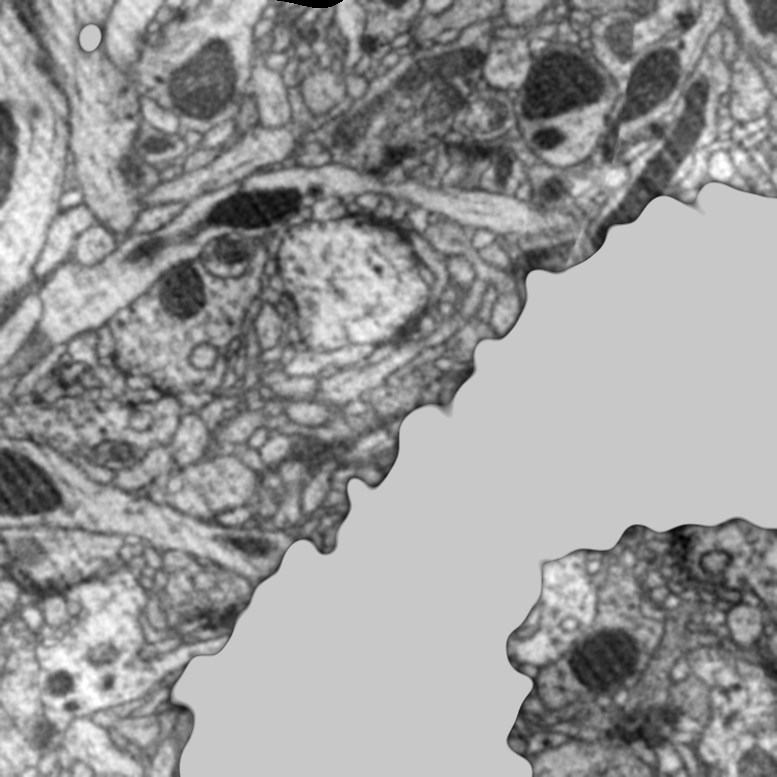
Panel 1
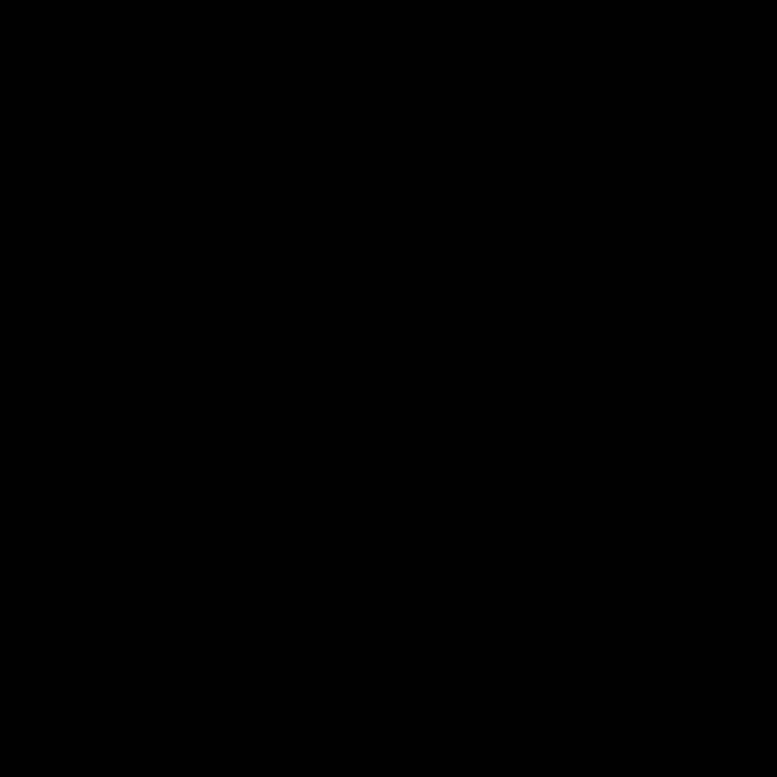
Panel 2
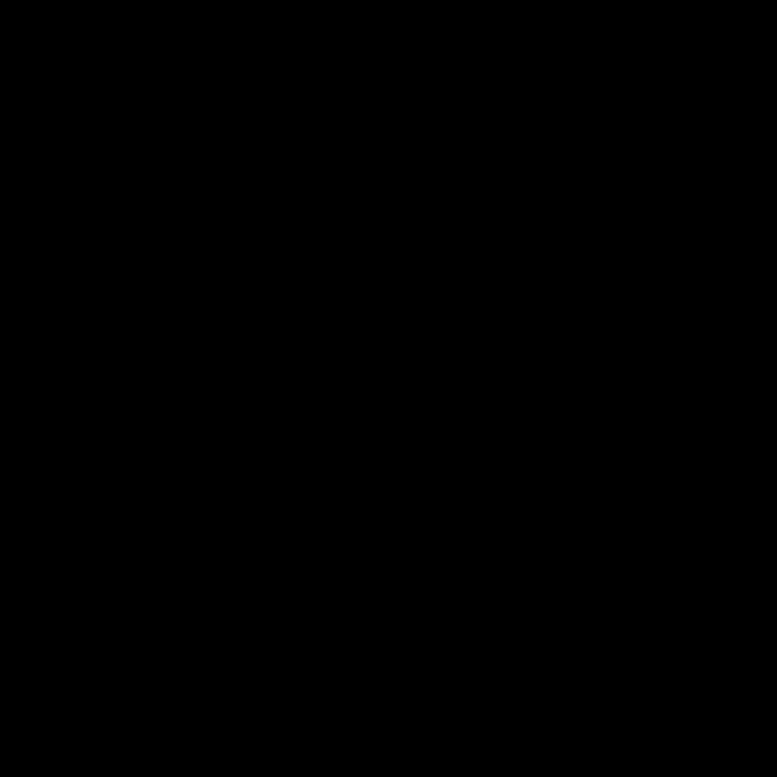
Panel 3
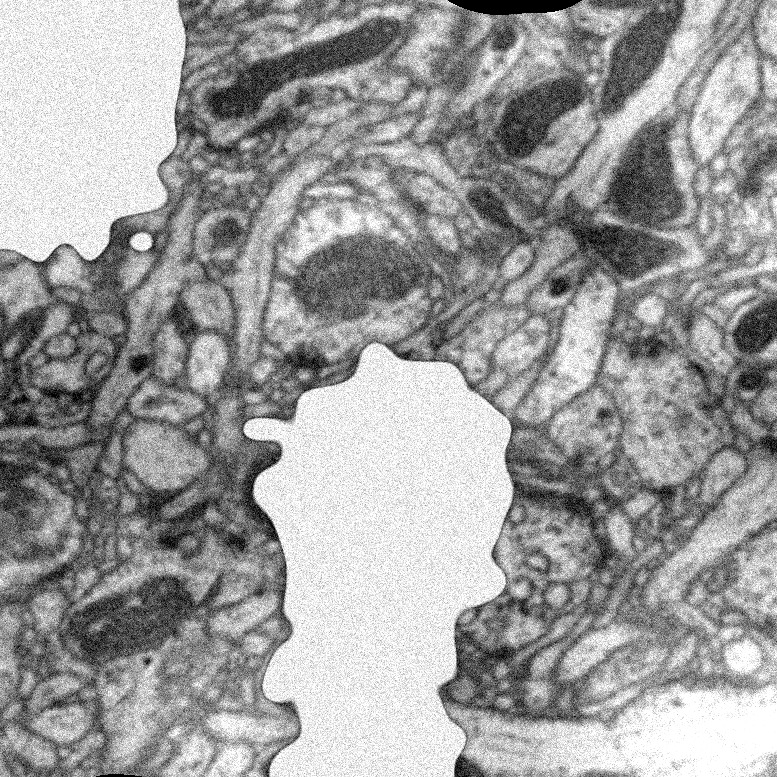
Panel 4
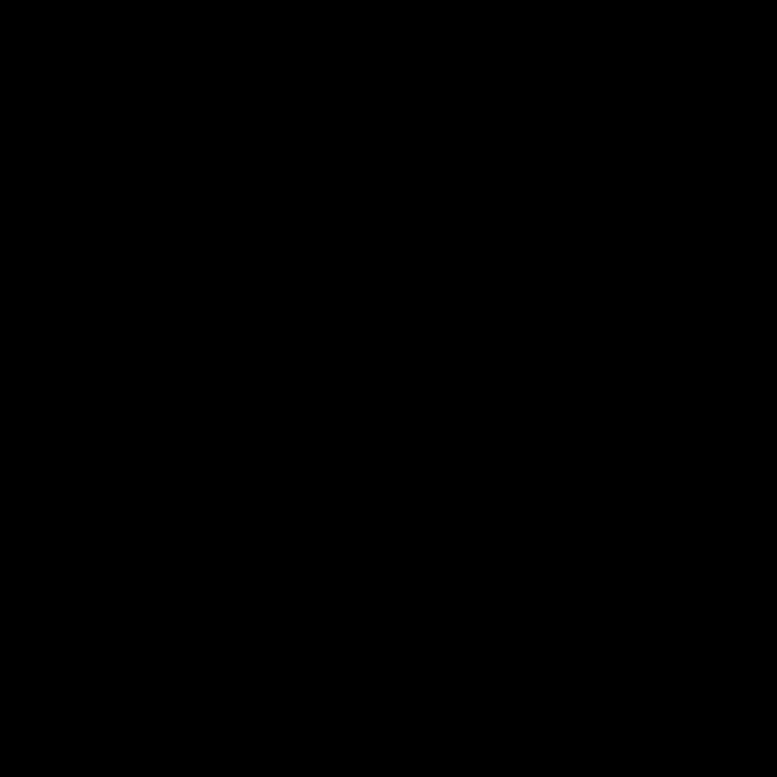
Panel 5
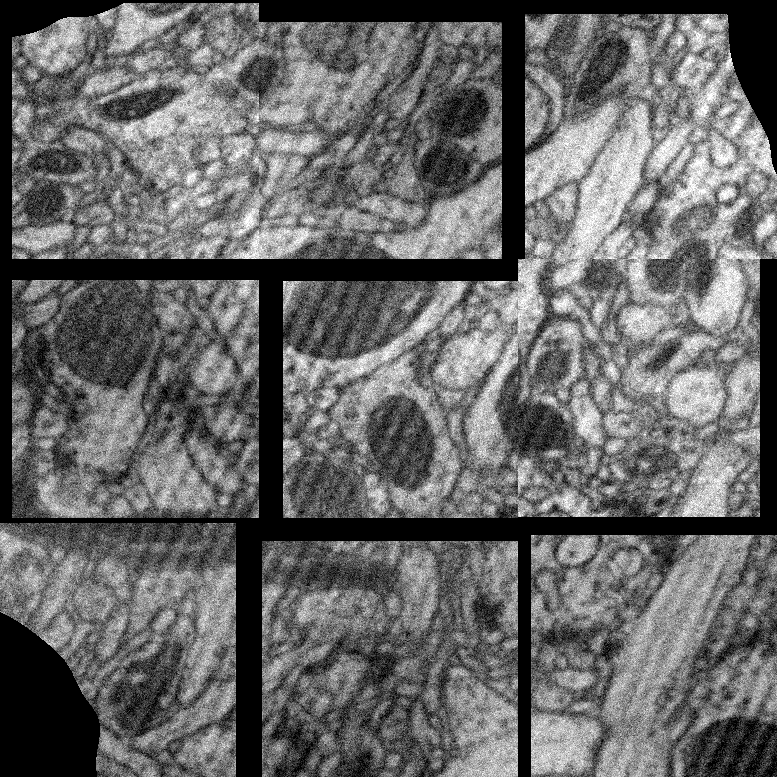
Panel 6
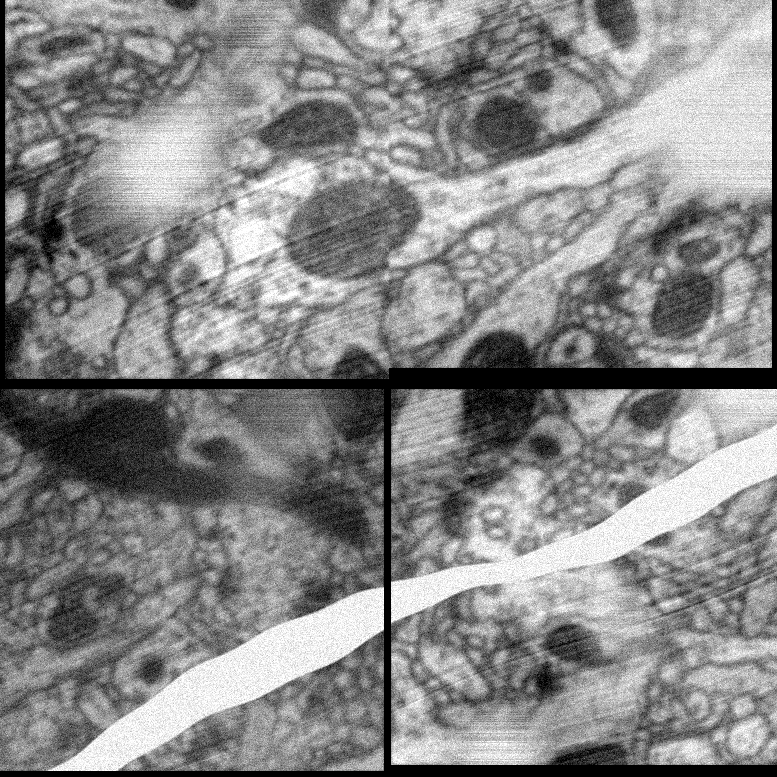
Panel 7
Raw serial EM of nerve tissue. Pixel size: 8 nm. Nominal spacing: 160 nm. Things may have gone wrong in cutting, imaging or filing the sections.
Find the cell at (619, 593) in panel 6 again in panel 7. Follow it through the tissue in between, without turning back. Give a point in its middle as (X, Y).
(529, 599)

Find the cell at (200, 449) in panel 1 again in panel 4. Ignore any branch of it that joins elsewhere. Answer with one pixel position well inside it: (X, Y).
(208, 359)

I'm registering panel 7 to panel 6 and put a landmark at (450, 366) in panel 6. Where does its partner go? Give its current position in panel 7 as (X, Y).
(421, 312)

